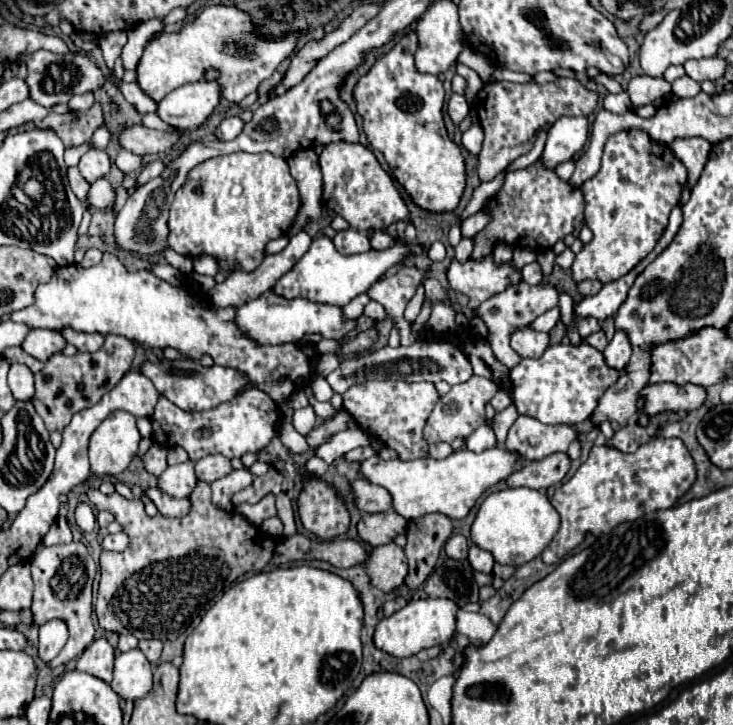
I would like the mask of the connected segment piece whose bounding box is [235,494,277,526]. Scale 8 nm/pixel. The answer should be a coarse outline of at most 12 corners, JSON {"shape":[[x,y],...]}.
{"shape":[[267,494],[257,504],[239,504],[235,512],[259,526],[275,516],[275,496]]}

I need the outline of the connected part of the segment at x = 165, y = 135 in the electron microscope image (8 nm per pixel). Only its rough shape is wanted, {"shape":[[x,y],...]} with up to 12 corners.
{"shape":[[125,128],[119,142],[139,156],[159,154],[181,136],[149,130]]}

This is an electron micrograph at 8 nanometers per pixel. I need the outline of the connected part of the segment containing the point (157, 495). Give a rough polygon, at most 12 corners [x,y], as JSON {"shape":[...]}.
{"shape":[[149,488],[147,496],[163,516],[179,518],[189,510],[185,498],[169,498]]}

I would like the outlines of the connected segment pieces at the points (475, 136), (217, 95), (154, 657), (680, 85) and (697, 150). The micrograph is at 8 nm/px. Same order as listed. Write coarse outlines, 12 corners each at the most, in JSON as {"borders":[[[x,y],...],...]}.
{"borders":[[[479,122],[463,132],[463,146],[477,155],[483,142],[483,130]],[[185,84],[167,94],[157,116],[193,130],[221,102],[221,86]],[[141,640],[139,648],[151,664],[159,660],[163,642]],[[689,76],[671,84],[671,94],[693,98],[701,92],[699,84]],[[701,138],[669,144],[687,168],[687,186],[701,176],[711,144]]]}

